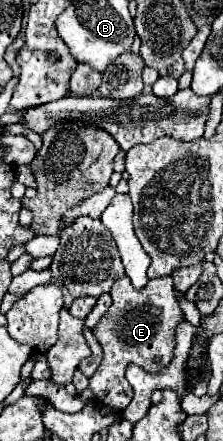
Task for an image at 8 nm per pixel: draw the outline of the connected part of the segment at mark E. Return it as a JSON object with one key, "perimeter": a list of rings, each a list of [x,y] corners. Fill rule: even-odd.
{"perimeter":[[[123,276],[113,284],[111,298],[111,308],[93,328],[93,334],[103,348],[103,360],[93,378],[89,378],[89,388],[93,390],[97,404],[123,412],[133,400],[133,388],[125,378],[127,366],[137,364],[147,372],[159,372],[161,368],[167,368],[173,360],[175,328],[179,322],[183,322],[183,310],[175,298],[171,276],[149,280],[141,290],[133,288],[129,278]],[[157,356],[161,358],[159,364],[153,362]]]}

